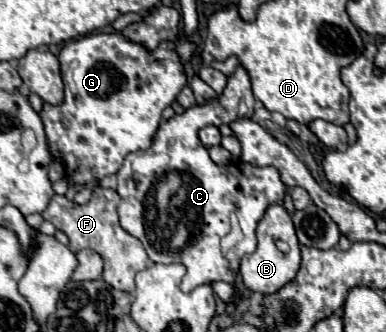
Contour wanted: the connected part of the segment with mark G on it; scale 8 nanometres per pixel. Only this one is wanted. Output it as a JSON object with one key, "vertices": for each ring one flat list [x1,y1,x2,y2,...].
{"vertices":[[96,32,68,42,58,58,64,80,64,102,60,106,44,104,44,112,40,116,46,128,50,154,60,156,66,162,70,186,84,185,94,178,116,174,126,154,148,150,158,130,162,110,170,106,180,88,186,86,184,66,176,52,176,42,172,40,162,42,152,52,146,46,124,38,120,32]]}

